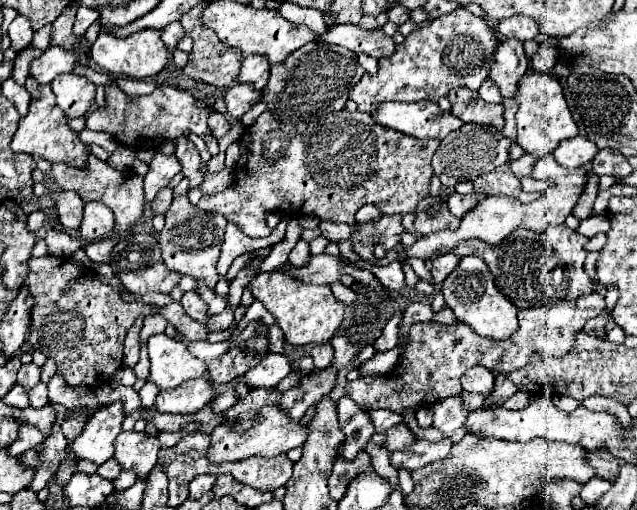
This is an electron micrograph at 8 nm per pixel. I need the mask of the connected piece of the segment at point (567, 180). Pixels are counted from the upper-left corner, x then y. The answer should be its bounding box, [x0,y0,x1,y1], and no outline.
[402,154,590,260]

